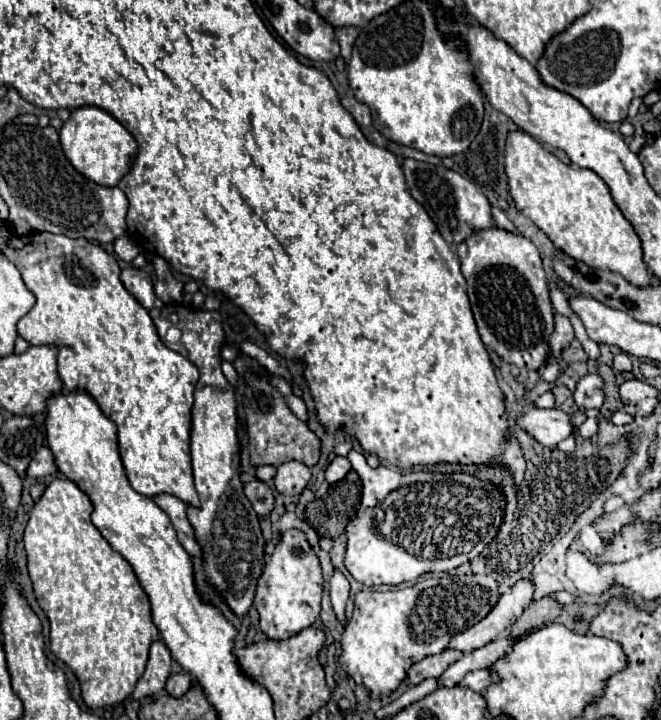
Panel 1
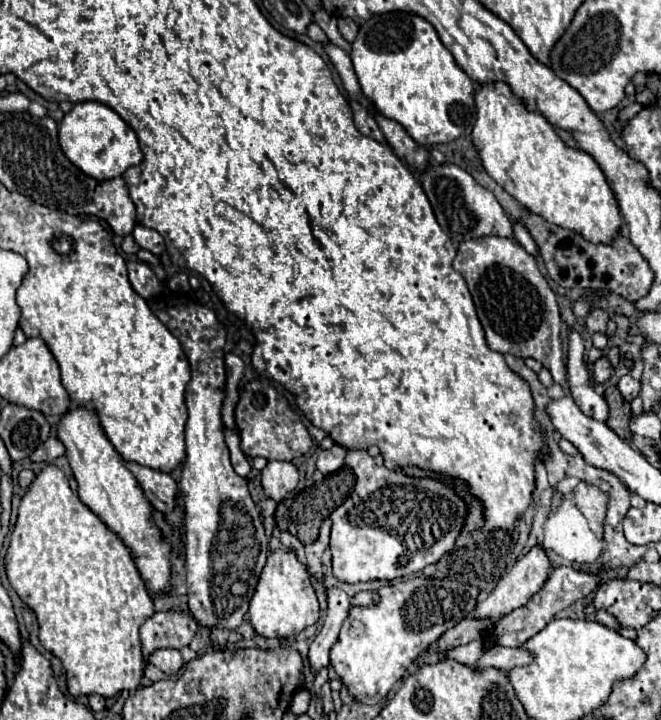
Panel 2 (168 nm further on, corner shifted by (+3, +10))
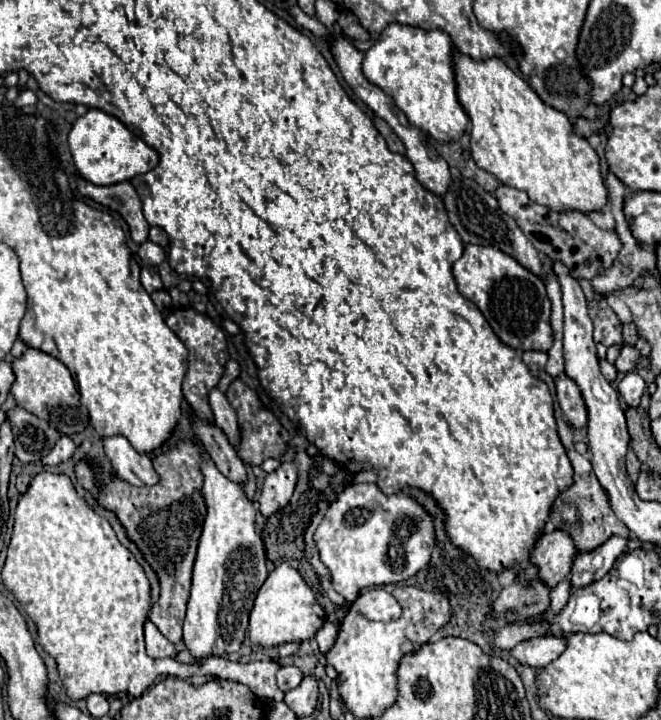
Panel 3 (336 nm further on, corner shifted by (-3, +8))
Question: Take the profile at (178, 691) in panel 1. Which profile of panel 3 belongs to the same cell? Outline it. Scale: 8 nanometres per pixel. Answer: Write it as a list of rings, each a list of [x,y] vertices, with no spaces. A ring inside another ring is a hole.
[[[149,619],[145,621],[145,643],[151,657],[175,657],[173,643],[169,643]]]

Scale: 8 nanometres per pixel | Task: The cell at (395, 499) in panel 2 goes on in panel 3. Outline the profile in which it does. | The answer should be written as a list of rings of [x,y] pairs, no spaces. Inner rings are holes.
[[[375,483],[345,487],[329,505],[313,539],[321,563],[331,573],[335,591],[349,603],[353,603],[365,587],[411,579],[429,563],[435,545],[433,517],[429,517],[411,497],[403,493],[385,495]]]

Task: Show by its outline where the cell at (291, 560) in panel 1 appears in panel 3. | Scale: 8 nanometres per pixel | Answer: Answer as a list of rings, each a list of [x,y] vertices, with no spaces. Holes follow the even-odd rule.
[[[287,561],[277,565],[261,585],[249,615],[249,639],[261,647],[277,647],[289,641],[309,641],[325,623],[325,611],[297,569]]]

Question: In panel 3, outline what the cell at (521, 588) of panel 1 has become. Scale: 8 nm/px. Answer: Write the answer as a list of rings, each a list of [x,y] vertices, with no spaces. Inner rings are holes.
[[[557,529],[539,539],[537,549],[531,555],[531,561],[539,567],[539,577],[549,587],[555,587],[571,573],[575,555],[577,549],[571,535],[563,529]]]

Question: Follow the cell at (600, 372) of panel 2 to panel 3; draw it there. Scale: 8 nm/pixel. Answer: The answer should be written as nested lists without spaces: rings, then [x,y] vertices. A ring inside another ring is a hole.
[[[623,345],[623,349],[621,349],[621,355],[619,355],[617,363],[615,363],[617,371],[621,371],[621,373],[629,373],[629,371],[633,371],[635,363],[639,361],[639,357],[641,357],[641,353],[639,353],[639,349],[637,349],[637,347]]]

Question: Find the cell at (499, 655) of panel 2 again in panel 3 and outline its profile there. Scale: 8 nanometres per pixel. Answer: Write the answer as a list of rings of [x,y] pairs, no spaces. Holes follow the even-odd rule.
[[[547,635],[547,637],[535,637],[521,641],[511,653],[517,661],[527,663],[529,667],[545,667],[551,661],[555,661],[565,651],[567,637],[565,635]]]

